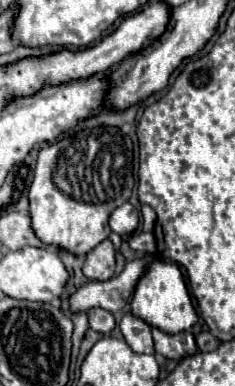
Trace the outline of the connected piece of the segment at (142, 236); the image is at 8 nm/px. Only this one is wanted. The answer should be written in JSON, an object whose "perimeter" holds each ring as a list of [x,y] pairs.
{"perimeter":[[[138,233],[138,235],[132,237],[128,243],[130,243],[130,247],[132,247],[134,251],[156,253],[156,241],[154,241],[154,235],[152,235],[152,233]]]}

